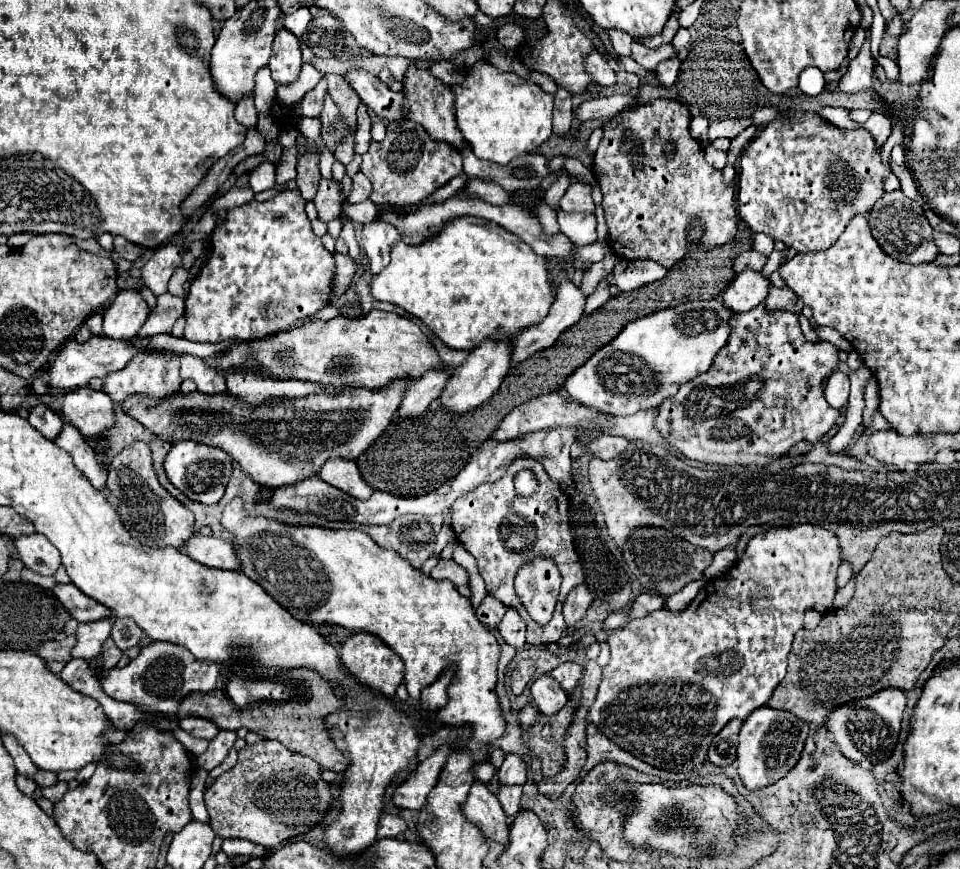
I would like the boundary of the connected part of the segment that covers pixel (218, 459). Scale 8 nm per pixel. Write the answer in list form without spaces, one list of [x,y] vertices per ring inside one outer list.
[[[193,440],[173,442],[173,448],[165,458],[165,472],[173,482],[173,486],[179,488],[189,500],[197,500],[203,504],[215,504],[223,496],[231,470],[233,470],[233,458],[225,450]]]

